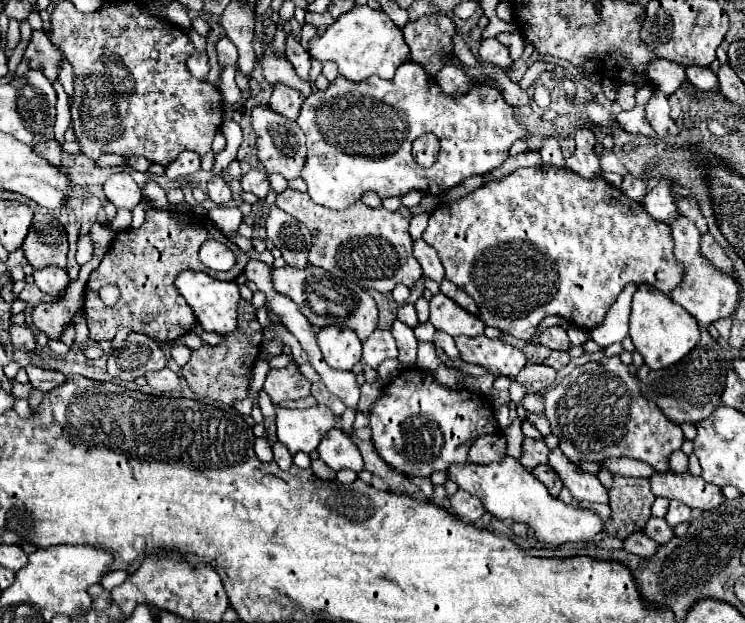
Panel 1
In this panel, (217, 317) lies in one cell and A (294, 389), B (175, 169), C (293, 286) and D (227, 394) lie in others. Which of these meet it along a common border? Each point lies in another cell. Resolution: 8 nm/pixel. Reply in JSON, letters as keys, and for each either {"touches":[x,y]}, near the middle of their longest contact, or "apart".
{"A":"apart","B":"apart","C":"apart","D":{"touches":[236,318]}}

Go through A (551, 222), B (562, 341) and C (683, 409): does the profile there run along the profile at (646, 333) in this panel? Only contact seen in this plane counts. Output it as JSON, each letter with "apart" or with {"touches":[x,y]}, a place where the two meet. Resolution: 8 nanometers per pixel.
{"A":{"touches":[655,288]},"B":"apart","C":{"touches":[678,360]}}

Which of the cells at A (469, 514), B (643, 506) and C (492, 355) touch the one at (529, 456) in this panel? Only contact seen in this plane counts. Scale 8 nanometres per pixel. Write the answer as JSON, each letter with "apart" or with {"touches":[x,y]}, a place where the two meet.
{"A":"apart","B":"apart","C":"apart"}

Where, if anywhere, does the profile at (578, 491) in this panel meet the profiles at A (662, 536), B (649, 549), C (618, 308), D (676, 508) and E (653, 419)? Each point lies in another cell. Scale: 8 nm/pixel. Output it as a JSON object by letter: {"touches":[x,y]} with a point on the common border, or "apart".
{"A":"apart","B":"apart","C":"apart","D":"apart","E":{"touches":[565,455]}}

